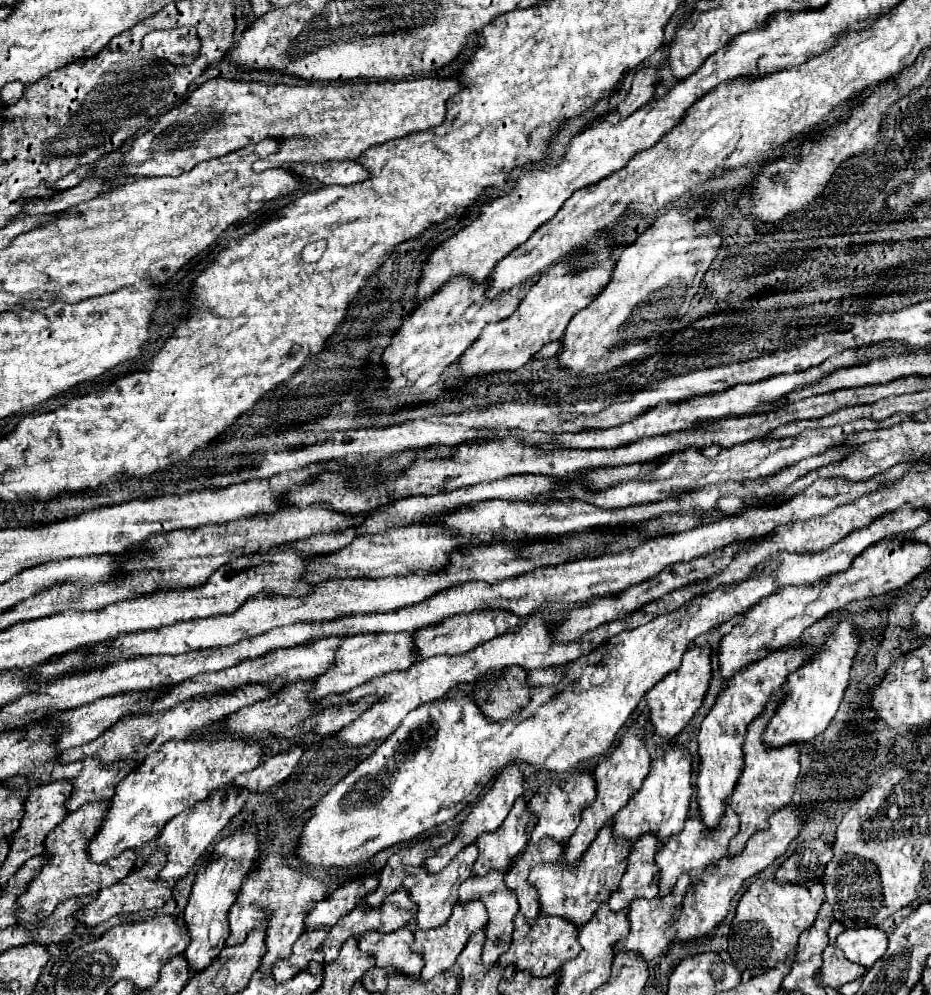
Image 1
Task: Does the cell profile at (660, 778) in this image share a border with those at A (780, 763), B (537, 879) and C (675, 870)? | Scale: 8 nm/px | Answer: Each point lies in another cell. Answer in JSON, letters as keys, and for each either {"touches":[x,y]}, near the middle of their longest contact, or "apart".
{"A":"apart","B":{"touches":[612,830]},"C":{"touches":[676,833]}}

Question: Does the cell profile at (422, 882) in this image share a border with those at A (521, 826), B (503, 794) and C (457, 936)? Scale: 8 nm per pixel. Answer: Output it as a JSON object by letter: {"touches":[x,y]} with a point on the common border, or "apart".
{"A":{"touches":[476,858]},"B":{"touches":[448,863]},"C":{"touches":[438,925]}}

